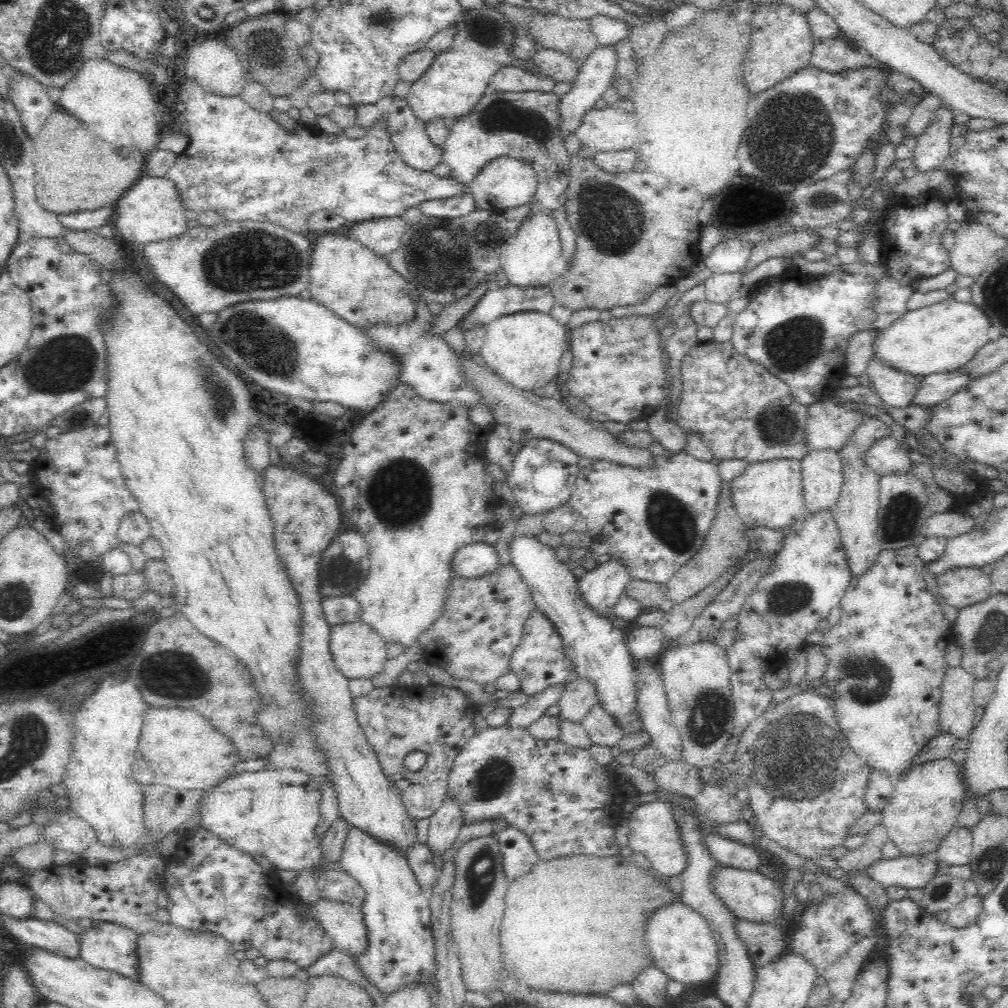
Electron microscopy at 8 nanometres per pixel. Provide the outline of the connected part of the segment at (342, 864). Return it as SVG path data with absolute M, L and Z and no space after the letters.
M351 826L336 865L364 889L360 907L366 925L367 946L364 953L352 955L362 975L384 997L392 996L406 986L428 986L437 994L436 938L430 903L424 897L407 857Z

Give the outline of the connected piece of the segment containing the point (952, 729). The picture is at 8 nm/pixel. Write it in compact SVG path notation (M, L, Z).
M960 665L949 667L941 684L939 721L942 733L956 739L969 737L973 732L974 710L973 686L975 678Z

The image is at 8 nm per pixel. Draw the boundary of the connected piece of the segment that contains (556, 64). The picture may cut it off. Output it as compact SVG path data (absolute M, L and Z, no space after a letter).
M544 49L532 53L532 64L538 68L537 74L556 82L573 83L579 71L580 62L574 61L570 55L558 50Z

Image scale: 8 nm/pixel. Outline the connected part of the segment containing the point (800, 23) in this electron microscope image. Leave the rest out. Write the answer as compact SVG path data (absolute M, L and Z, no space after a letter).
M778 2L754 6L754 11L745 18L751 28L751 40L742 70L750 94L764 92L766 88L782 82L793 72L810 65L816 40L812 35L806 14Z

